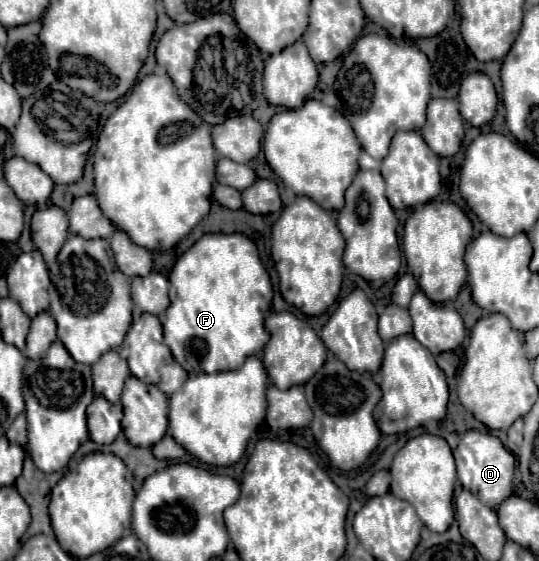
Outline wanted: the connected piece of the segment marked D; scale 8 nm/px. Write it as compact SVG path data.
M479 430L465 432L455 450L455 462L457 462L457 478L463 484L463 488L471 490L481 502L485 502L493 510L499 508L499 504L511 496L515 458L501 444L501 440L497 436L493 436L489 432L479 432Z

